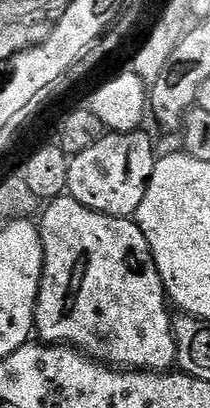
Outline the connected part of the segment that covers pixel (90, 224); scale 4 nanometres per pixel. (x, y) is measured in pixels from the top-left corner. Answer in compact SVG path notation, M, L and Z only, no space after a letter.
M69 195L54 198L45 208L46 210L42 213L42 221L40 220L42 246L44 247L44 271L42 272L42 282L40 283L38 302L36 303L36 311L34 312L34 328L37 336L42 336L39 338L51 345L73 347L87 358L101 361L102 364L115 369L145 371L147 373L161 373L163 371L173 370L178 360L178 352L174 343L172 313L168 308L166 288L162 286L160 271L156 267L154 256L148 247L148 239L144 239L144 231L140 231L137 220L129 217L110 217L106 213L90 210Z

